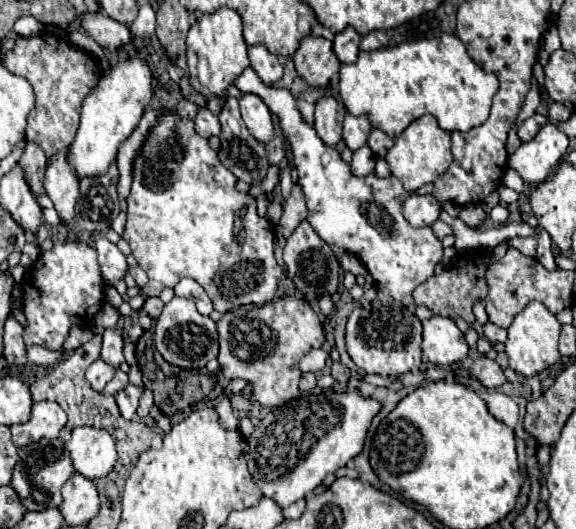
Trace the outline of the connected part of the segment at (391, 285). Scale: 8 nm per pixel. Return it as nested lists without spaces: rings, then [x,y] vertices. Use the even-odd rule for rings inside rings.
[[[246,68],[236,86],[242,92],[252,92],[264,100],[264,104],[280,118],[284,136],[288,138],[294,152],[294,166],[298,170],[298,184],[302,186],[308,204],[308,222],[318,232],[318,236],[344,252],[352,252],[370,272],[374,284],[380,292],[404,304],[414,306],[412,290],[426,282],[434,274],[434,266],[442,260],[442,244],[428,228],[412,228],[402,216],[402,204],[410,196],[408,190],[396,180],[376,178],[374,174],[366,178],[356,178],[350,172],[340,154],[324,144],[316,130],[308,126],[298,108],[294,96],[284,88],[266,86],[252,68]]]

